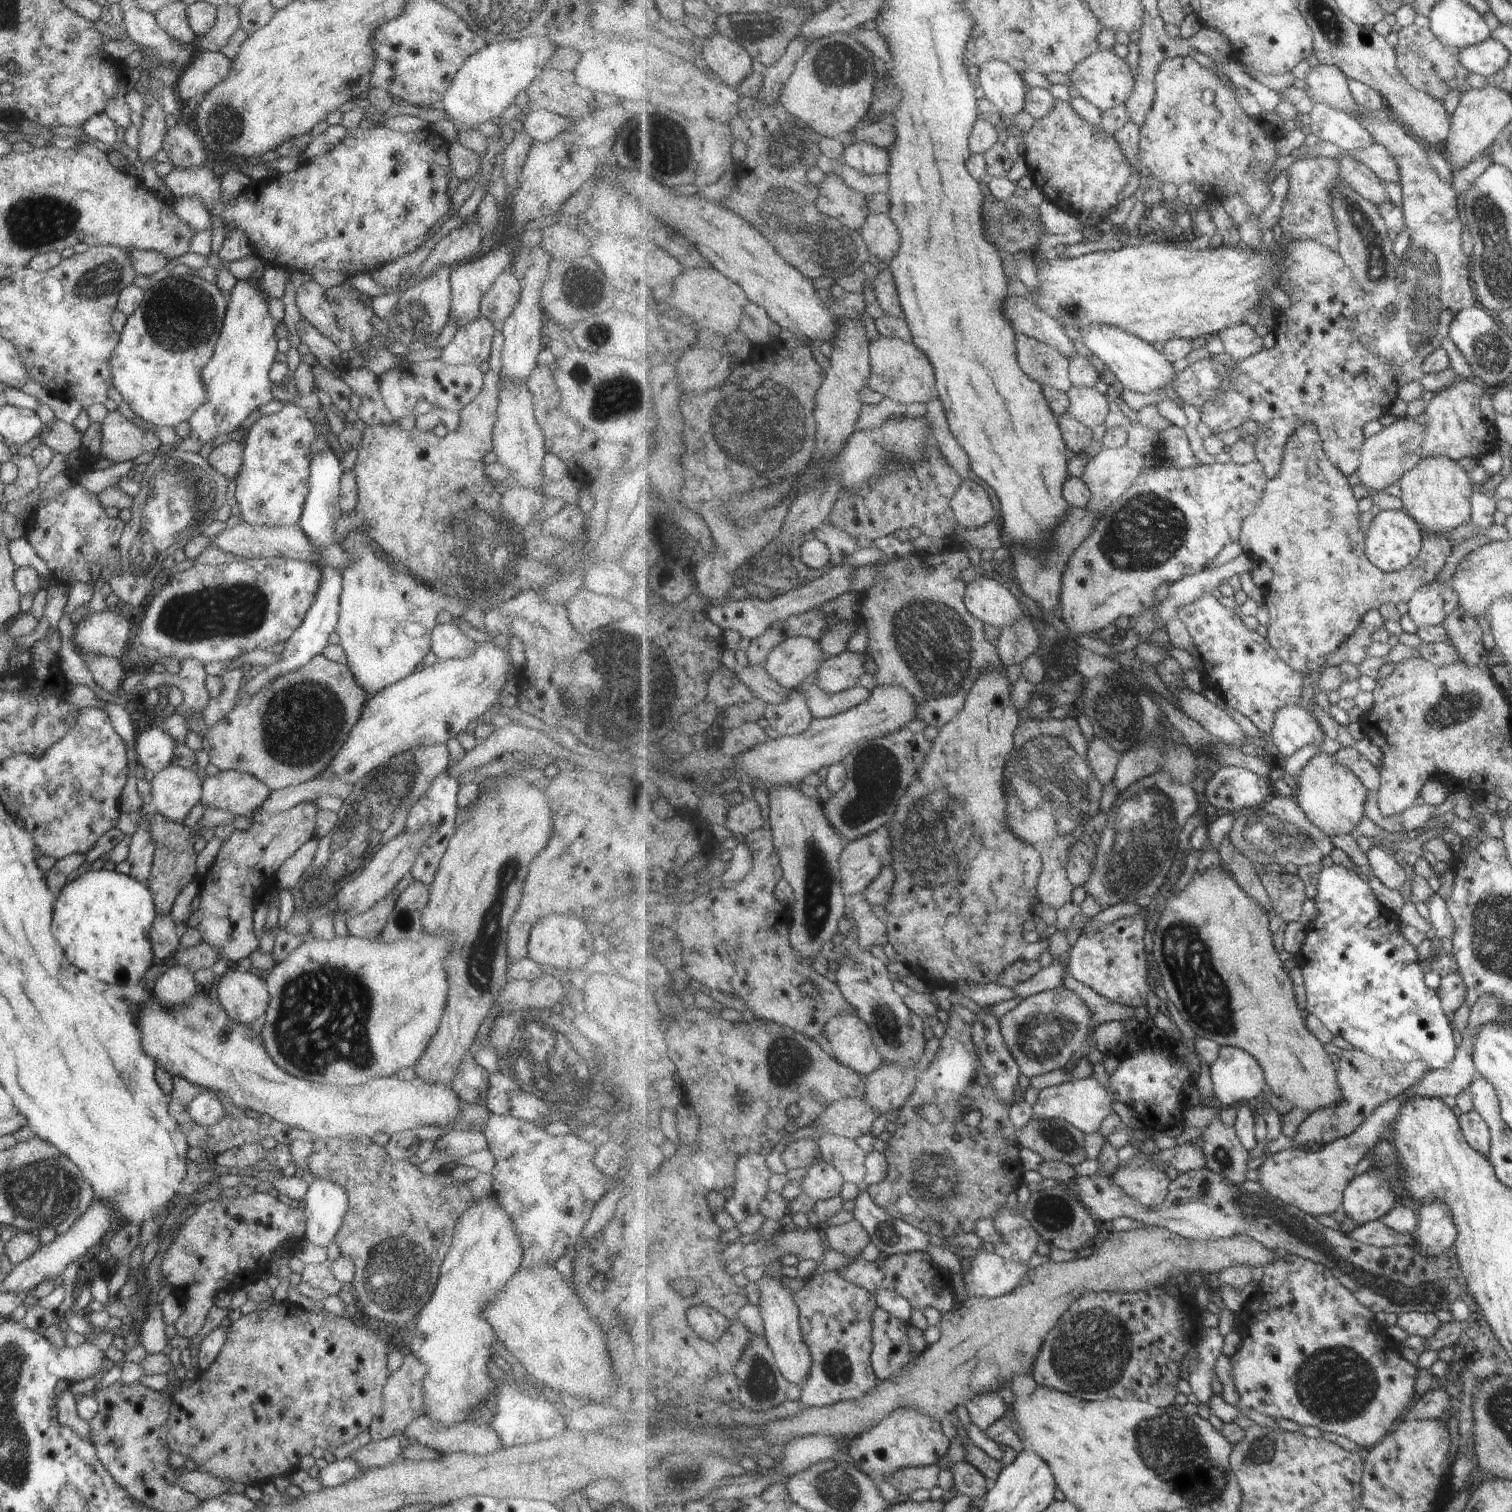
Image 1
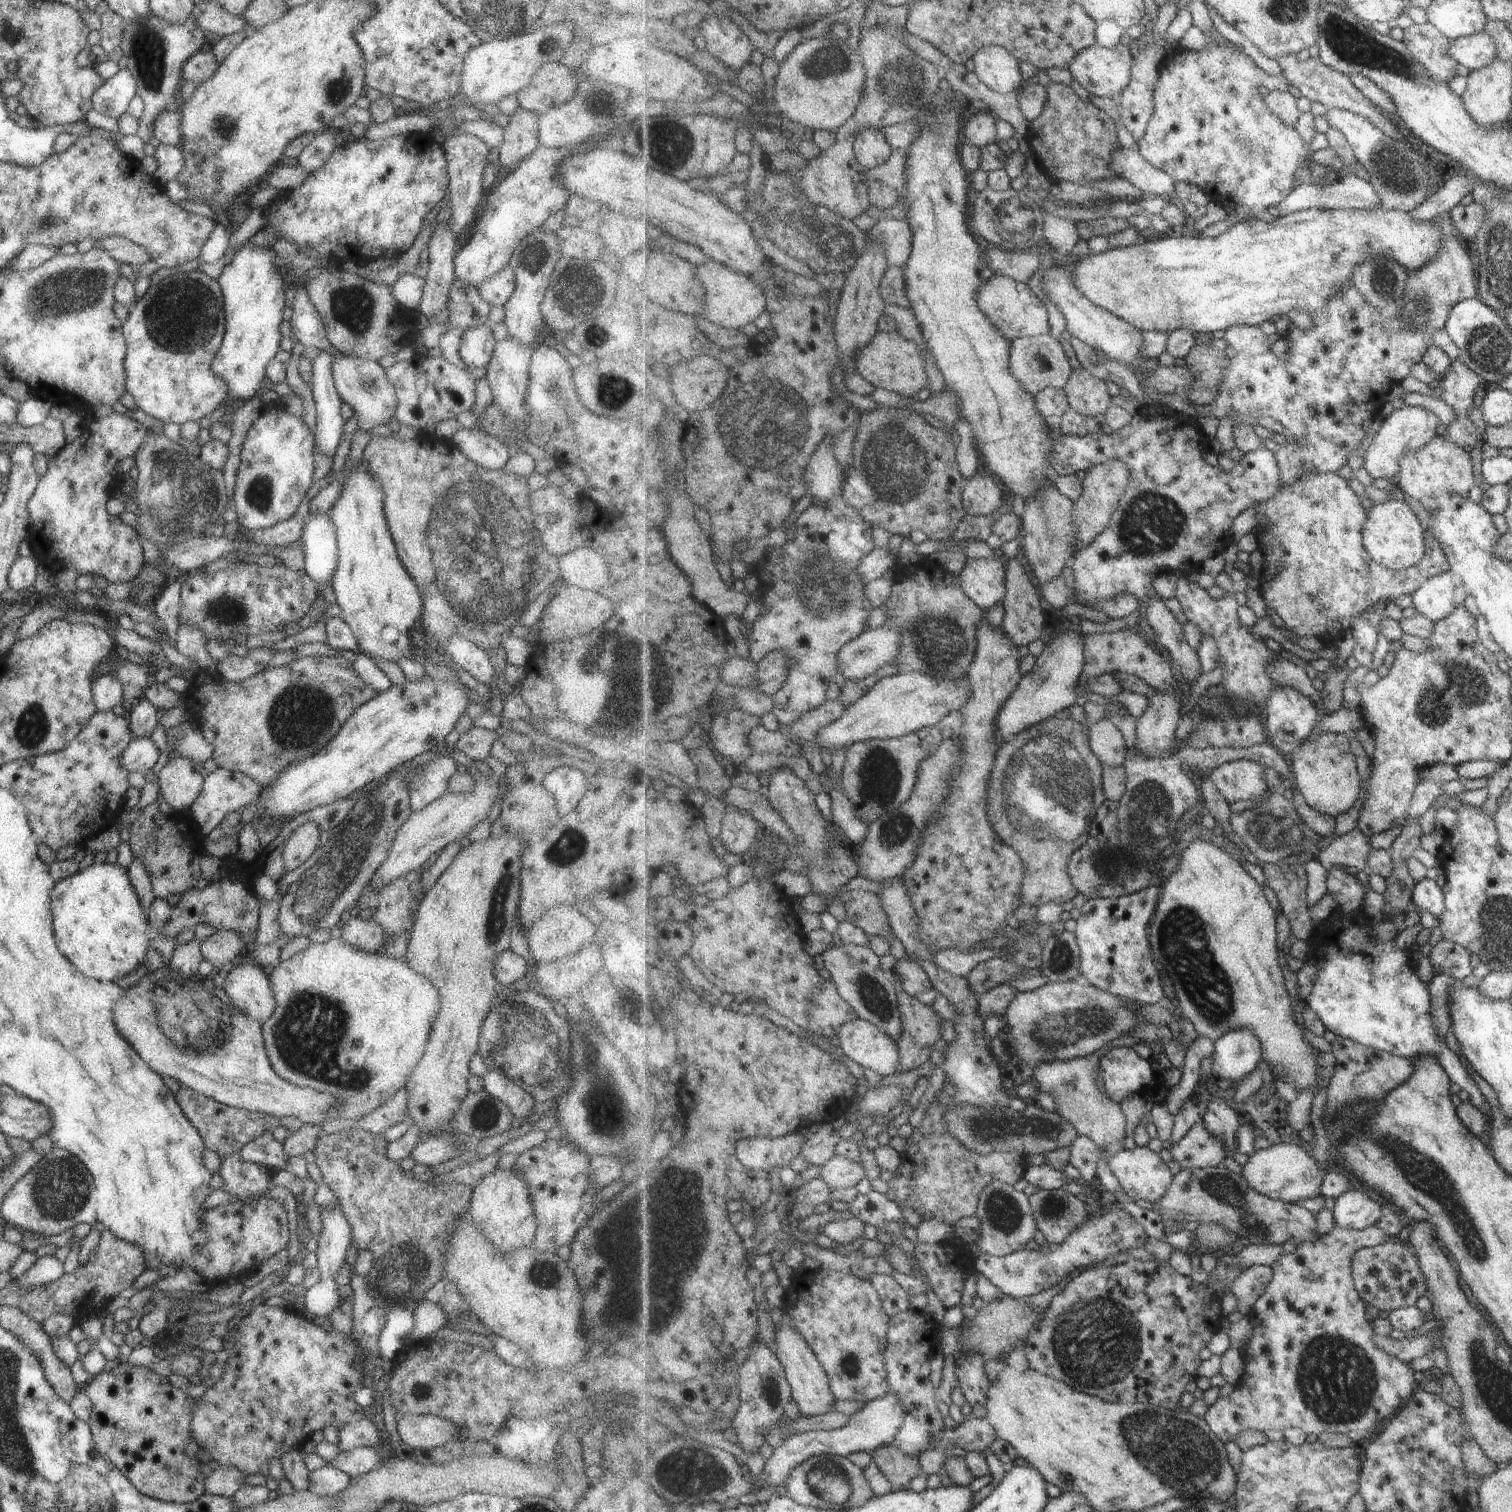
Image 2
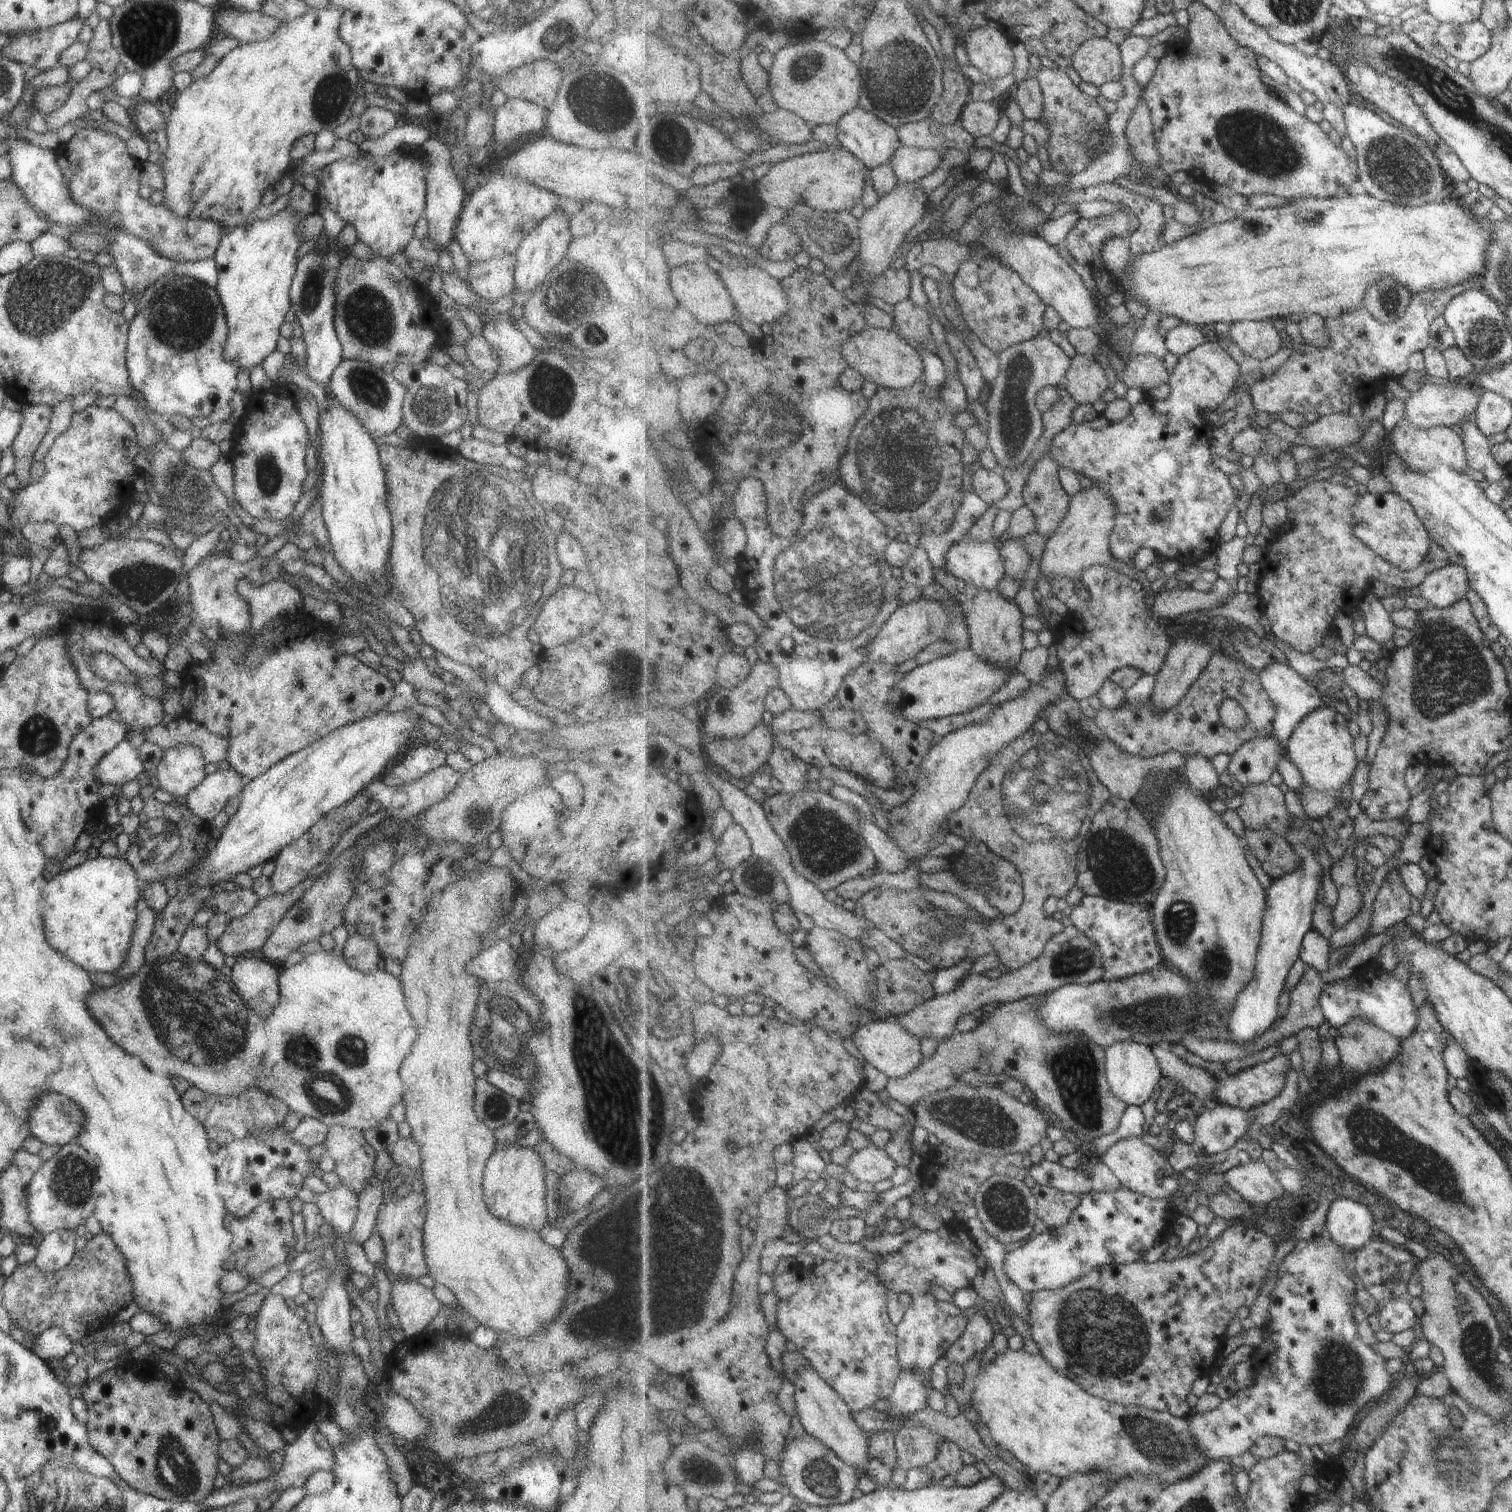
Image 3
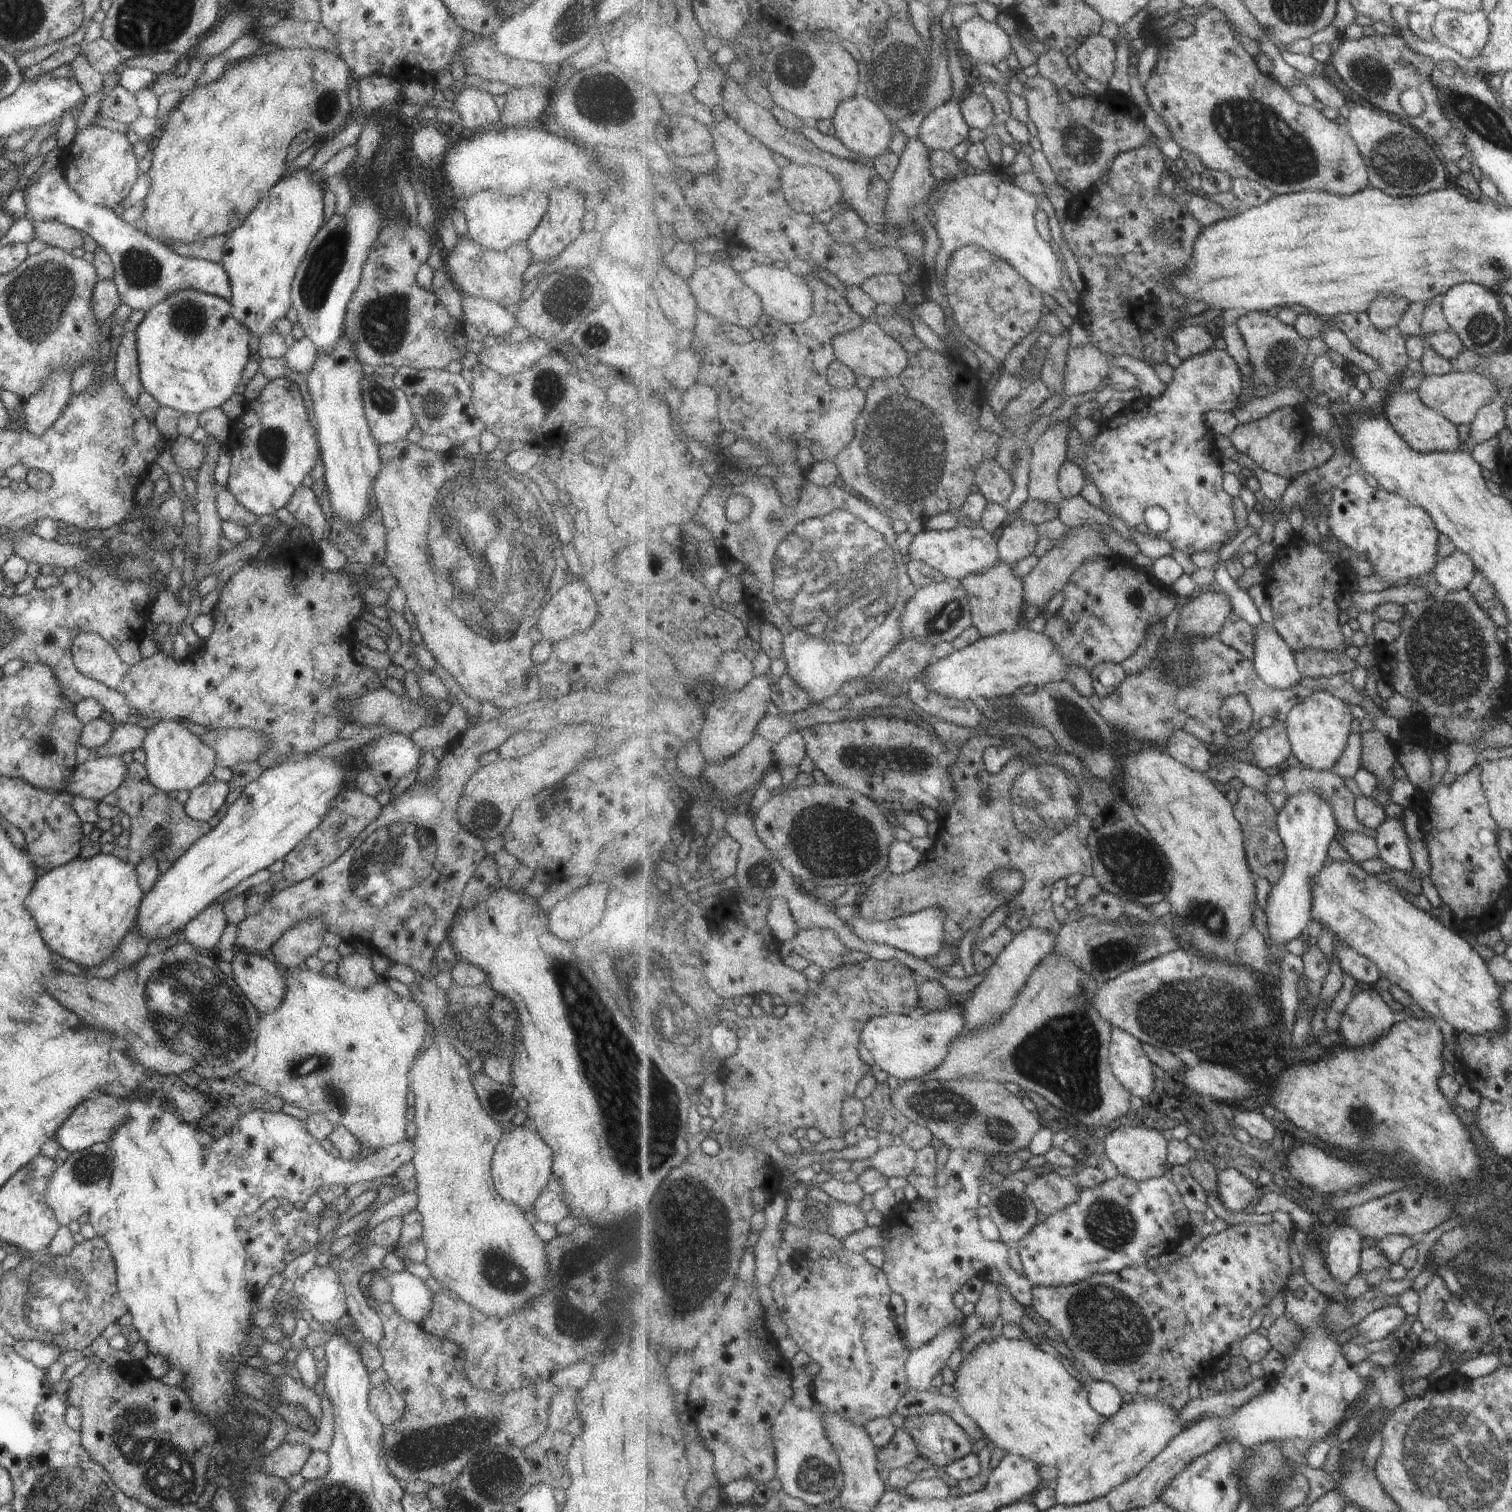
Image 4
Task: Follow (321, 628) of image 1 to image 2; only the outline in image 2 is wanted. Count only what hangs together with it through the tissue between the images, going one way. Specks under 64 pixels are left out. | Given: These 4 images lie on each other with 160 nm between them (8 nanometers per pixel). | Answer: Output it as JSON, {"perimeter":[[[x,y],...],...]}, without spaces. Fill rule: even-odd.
{"perimeter":[[[320,351],[311,362],[313,369],[310,387],[317,414],[315,445],[327,458],[335,454],[345,424],[340,415],[343,400],[339,397],[333,379],[332,365],[335,360],[335,356],[328,351]],[[329,511],[319,516],[310,516],[304,522],[301,534],[304,542],[304,570],[317,584],[328,584],[335,575],[338,545],[336,527],[329,519]]]}

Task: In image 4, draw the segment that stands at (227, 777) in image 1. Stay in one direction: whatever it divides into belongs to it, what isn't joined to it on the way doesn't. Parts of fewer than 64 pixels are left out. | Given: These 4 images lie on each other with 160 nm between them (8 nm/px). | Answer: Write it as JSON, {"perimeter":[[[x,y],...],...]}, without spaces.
{"perimeter":[[[217,780],[212,785],[199,785],[190,792],[190,798],[185,804],[186,815],[196,821],[209,822],[226,801],[229,791],[228,782]]]}

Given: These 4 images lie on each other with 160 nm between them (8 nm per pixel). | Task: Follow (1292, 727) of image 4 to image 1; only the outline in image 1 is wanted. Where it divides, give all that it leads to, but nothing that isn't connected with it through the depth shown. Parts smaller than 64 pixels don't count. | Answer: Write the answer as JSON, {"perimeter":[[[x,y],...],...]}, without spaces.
{"perimeter":[[[1327,753],[1315,755],[1298,776],[1300,806],[1310,820],[1316,824],[1319,833],[1330,835],[1349,835],[1356,826],[1360,826],[1366,815],[1370,790],[1367,784],[1351,769],[1344,766],[1337,756]]]}

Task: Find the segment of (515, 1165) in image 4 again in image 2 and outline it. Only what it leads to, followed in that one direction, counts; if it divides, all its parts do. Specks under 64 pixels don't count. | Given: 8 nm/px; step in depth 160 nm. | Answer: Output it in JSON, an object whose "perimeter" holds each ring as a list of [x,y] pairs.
{"perimeter":[[[496,1166],[486,1173],[473,1187],[469,1214],[499,1253],[530,1247],[537,1231],[537,1218],[529,1197],[528,1183],[525,1183],[524,1175],[514,1169]]]}

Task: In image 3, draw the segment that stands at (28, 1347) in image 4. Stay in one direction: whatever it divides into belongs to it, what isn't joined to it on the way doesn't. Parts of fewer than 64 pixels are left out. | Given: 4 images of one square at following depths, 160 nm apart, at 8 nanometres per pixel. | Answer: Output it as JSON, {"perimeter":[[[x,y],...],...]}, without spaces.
{"perimeter":[[[57,1326],[42,1331],[34,1340],[31,1351],[47,1363],[63,1358],[72,1352],[72,1341],[66,1333]]]}

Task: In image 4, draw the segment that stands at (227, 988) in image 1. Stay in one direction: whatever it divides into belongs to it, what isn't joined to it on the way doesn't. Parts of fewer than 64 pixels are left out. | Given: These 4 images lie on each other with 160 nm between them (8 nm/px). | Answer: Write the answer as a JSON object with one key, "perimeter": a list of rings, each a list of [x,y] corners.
{"perimeter":[[[235,949],[231,964],[233,980],[261,1016],[275,1012],[282,1005],[286,995],[285,980],[269,955]]]}

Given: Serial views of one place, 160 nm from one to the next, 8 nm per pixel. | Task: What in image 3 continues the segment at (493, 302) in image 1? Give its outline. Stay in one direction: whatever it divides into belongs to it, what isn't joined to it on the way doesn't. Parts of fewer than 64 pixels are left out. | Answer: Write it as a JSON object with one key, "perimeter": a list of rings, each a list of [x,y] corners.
{"perimeter":[[[508,253],[485,261],[469,260],[469,286],[489,303],[515,292],[517,256]]]}

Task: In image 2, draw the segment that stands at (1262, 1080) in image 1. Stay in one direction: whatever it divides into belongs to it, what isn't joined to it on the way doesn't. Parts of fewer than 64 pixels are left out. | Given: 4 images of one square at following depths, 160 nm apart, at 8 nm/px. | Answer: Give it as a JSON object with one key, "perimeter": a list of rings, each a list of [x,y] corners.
{"perimeter":[[[1250,1028],[1228,1032],[1218,1042],[1214,1058],[1213,1080],[1228,1086],[1250,1076],[1265,1056],[1260,1038]]]}

